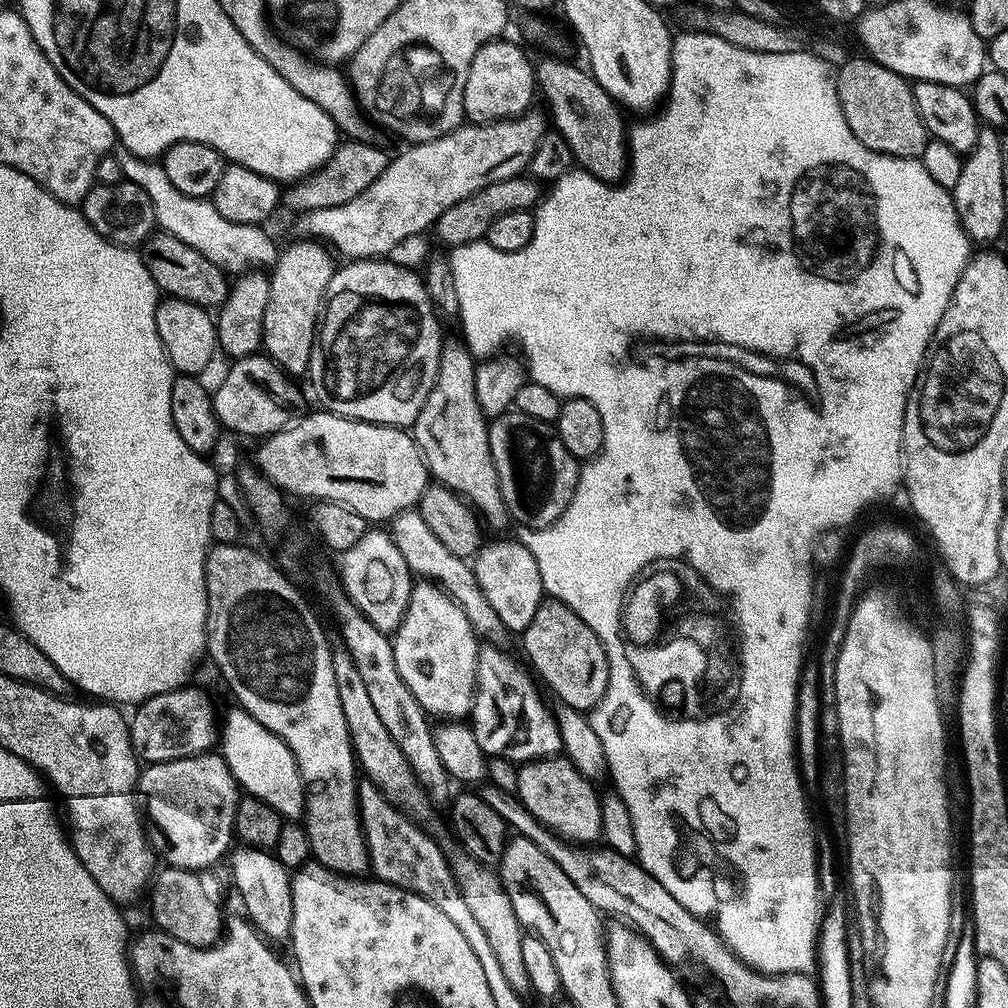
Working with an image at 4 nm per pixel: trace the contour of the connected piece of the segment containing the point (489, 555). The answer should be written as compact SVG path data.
M516 538L498 540L494 544L485 543L474 557L472 573L476 575L482 594L486 594L486 602L494 606L494 614L498 614L505 629L509 633L523 634L530 622L534 622L538 606L546 599L542 574L538 574L534 554L530 554L528 547Z

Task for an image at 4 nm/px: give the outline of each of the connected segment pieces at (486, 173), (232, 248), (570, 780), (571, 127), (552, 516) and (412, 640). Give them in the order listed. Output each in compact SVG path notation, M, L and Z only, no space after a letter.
M529 110L522 116L507 120L494 120L491 124L473 124L465 122L437 140L426 140L422 144L412 144L401 156L393 155L380 177L374 180L368 189L344 205L319 208L313 212L305 212L296 224L296 236L311 238L323 242L333 253L341 252L345 261L371 260L384 258L399 246L403 240L416 236L433 227L436 219L454 202L462 198L470 198L478 190L490 186L494 182L502 182L511 176L521 175L527 169L530 158L538 146L540 137L544 135L546 125L536 110Z
M121 151L118 159L122 166L124 179L146 190L154 206L157 225L174 238L194 246L198 254L208 258L223 272L242 274L249 270L262 270L267 268L266 266L270 268L275 265L278 248L272 245L272 240L263 232L265 230L263 227L226 222L226 218L218 214L211 199L182 194L182 190L177 190L174 182L166 178L163 163L156 160L143 160L141 156L135 156L133 152L126 151Z
M545 758L519 765L515 795L538 822L545 824L562 840L577 846L592 846L602 836L601 797L596 796L593 781L585 778L567 758Z
M559 57L544 58L535 65L538 90L551 109L555 131L570 146L573 161L581 171L600 181L620 183L627 175L630 154L627 147L628 128L626 124L624 126L619 105L587 69L568 64L569 61Z
M515 410L504 412L489 423L488 441L509 517L528 530L548 528L574 498L581 469L576 457L562 446L553 425Z
M413 583L406 614L391 643L398 674L429 717L460 722L471 713L481 645L464 611L437 584Z

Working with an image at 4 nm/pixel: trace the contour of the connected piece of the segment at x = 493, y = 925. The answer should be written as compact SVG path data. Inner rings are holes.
M456 850L448 856L448 864L452 867L452 873L456 879L456 885L460 887L462 898L466 898L466 906L470 914L478 918L478 926L486 934L490 942L490 950L494 950L494 958L498 958L498 966L502 966L502 974L514 990L524 994L529 991L526 965L522 962L522 931L518 918L514 914L514 908L510 906L510 898L500 884L499 875L491 867L482 865L463 850Z

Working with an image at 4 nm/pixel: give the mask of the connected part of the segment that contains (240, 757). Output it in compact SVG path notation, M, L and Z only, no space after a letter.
M239 706L233 707L233 709L233 712L225 720L223 717L222 727L218 732L218 752L224 757L226 766L230 766L230 774L235 778L237 785L247 795L258 798L266 806L274 809L282 818L303 817L306 793L304 779L300 777L294 754L286 746L286 742L282 742L282 738L278 738L270 730L266 730L266 726L262 726L262 722L250 718L250 714L246 714Z

